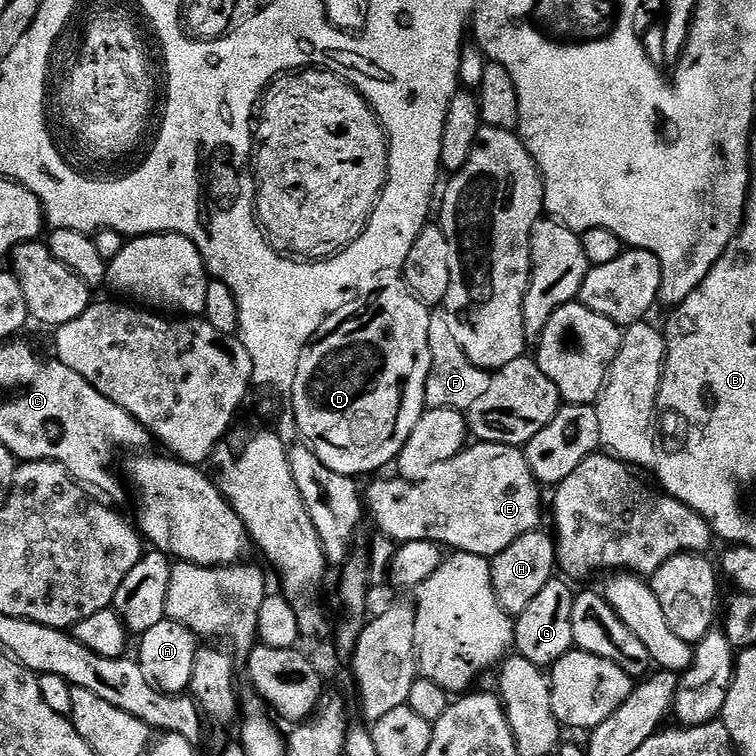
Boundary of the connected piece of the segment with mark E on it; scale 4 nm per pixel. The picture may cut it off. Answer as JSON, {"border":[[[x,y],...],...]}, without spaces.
{"border":[[[476,442],[465,447],[454,458],[434,466],[421,480],[376,480],[366,488],[366,508],[376,524],[400,544],[415,540],[429,540],[448,550],[494,557],[506,546],[518,542],[522,534],[530,534],[541,527],[540,491],[542,485],[530,470],[524,448],[515,444],[486,444]]]}

